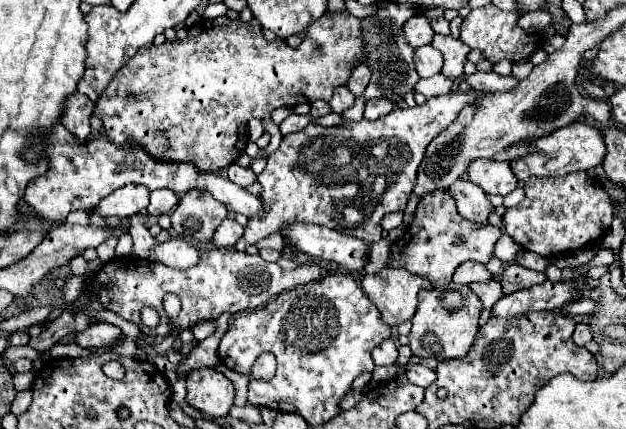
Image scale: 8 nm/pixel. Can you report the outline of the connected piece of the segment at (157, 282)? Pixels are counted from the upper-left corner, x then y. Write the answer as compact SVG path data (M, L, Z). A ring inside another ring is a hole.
M198 249L198 251L200 251L200 261L190 269L166 267L162 263L150 263L138 257L126 257L126 259L114 257L98 273L92 275L88 283L88 291L104 309L110 309L122 319L136 323L144 335L168 337L172 333L178 333L180 329L190 329L200 321L216 319L224 311L238 313L246 309L260 309L282 291L294 289L302 283L310 283L314 279L320 279L322 275L328 275L328 271L320 269L318 265L300 265L292 271L284 271L278 263L268 263L260 255L248 255L236 249ZM166 293L174 293L182 301L182 309L174 319L176 327L170 323L170 315L164 311L162 305ZM146 305L154 307L160 313L160 323L154 329L146 327L140 319L140 309Z

